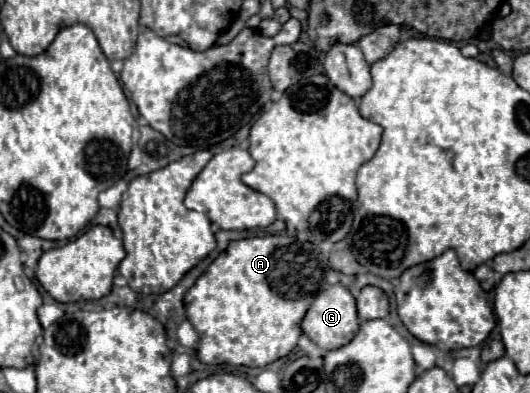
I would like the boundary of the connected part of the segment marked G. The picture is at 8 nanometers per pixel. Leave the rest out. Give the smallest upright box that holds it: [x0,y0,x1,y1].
[301,284,359,350]

